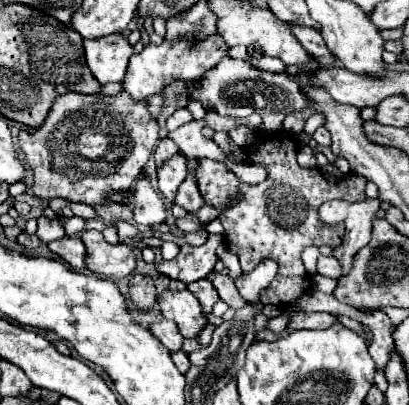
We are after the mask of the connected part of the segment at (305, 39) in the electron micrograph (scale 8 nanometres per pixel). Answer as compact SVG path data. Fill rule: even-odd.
M288 24L292 34L298 38L298 42L304 46L304 50L312 56L318 58L320 66L328 68L334 62L334 56L330 54L330 50L326 48L326 42L320 36L320 30L316 28L306 28L306 26L298 26L298 24Z

